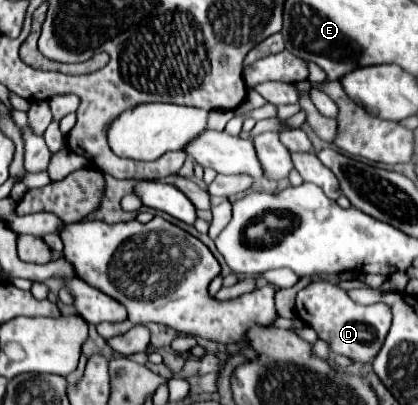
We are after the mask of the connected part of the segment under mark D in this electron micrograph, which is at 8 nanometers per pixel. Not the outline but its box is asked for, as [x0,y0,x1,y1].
[295,281,391,363]

